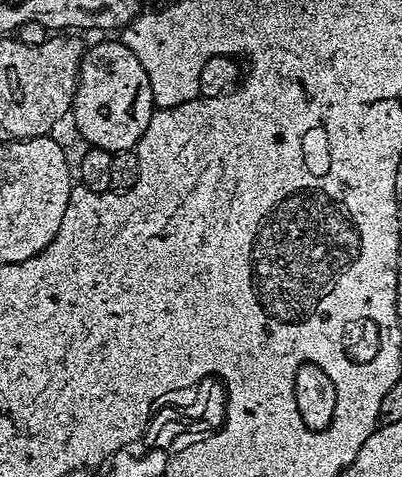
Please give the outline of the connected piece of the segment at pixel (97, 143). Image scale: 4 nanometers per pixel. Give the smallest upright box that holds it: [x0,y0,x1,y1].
[71,41,154,151]

